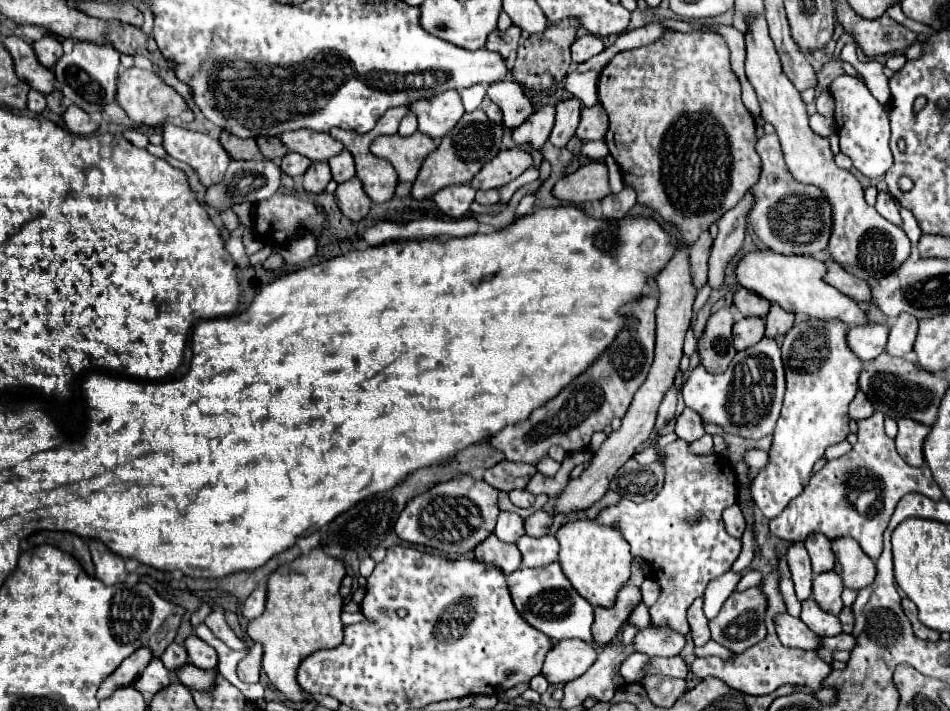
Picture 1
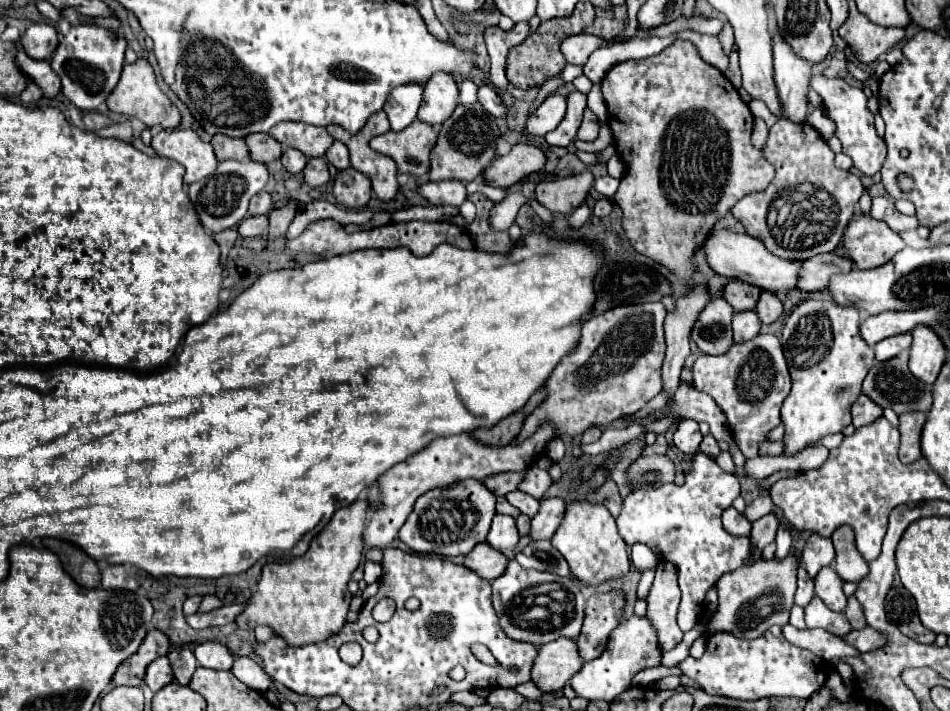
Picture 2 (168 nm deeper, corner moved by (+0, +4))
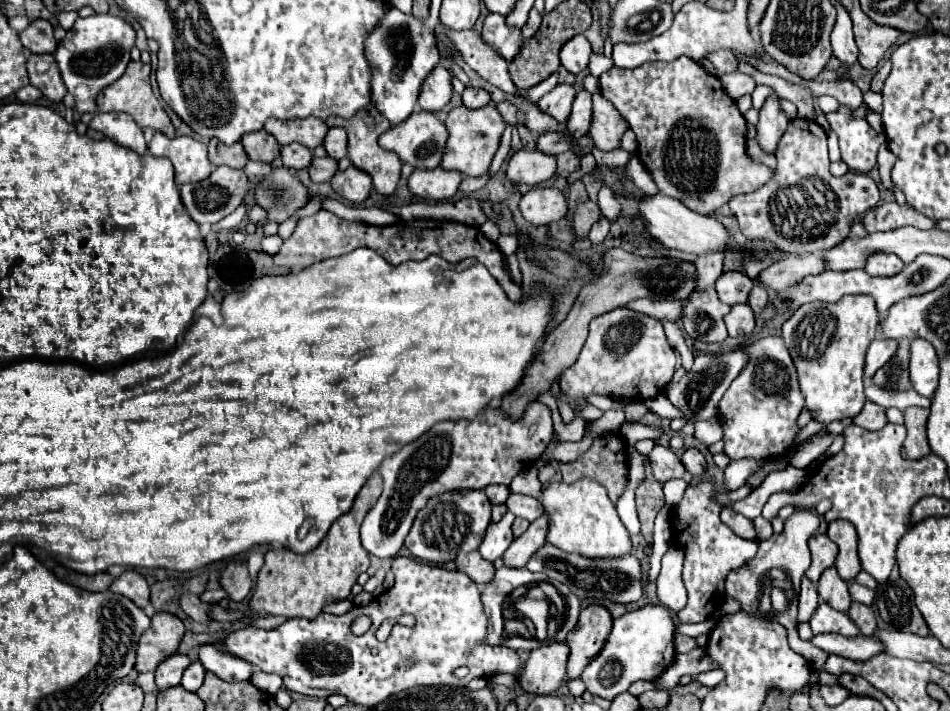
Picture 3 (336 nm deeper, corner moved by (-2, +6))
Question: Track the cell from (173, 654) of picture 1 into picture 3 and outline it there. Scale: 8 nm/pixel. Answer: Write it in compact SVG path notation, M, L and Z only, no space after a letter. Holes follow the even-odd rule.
M193 661L193 663L189 665L189 669L183 673L181 685L183 685L187 691L195 693L195 691L203 685L203 677L205 677L205 669L203 669L203 665L201 665L199 661Z

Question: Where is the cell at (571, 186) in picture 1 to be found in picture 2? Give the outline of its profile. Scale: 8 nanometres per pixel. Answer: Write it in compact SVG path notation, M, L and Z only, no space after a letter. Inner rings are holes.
M583 171L559 181L541 181L537 183L537 201L549 211L571 213L591 193L593 179L591 171Z

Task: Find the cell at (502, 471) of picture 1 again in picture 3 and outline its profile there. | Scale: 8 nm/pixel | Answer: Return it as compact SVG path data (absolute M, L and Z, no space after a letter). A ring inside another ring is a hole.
M489 485L489 487L485 487L485 495L489 497L489 501L493 505L501 505L509 497L509 487L505 487L505 485Z

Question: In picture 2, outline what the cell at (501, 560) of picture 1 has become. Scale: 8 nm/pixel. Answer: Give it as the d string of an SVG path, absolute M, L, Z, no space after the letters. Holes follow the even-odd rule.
M481 543L477 545L469 555L465 555L463 565L471 571L475 571L477 575L481 575L483 579L497 579L505 573L505 567L509 565L509 557L503 555L501 551L493 551L493 547L489 547L489 543Z

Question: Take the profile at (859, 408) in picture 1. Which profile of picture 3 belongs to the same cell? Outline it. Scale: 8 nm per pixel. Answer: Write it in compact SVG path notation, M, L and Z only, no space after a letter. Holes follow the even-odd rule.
M867 401L863 411L853 417L853 423L863 427L863 429L869 429L869 431L879 431L887 425L887 417L885 417L885 409L879 409L879 405Z

